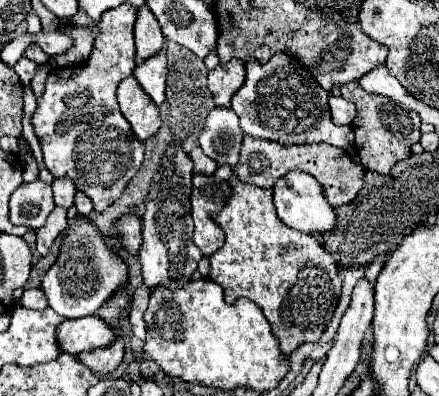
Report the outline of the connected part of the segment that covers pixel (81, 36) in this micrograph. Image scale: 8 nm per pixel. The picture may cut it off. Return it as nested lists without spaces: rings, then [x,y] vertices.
[[[87,26],[87,28],[77,28],[77,30],[71,30],[69,36],[75,40],[75,48],[71,48],[69,52],[57,56],[57,58],[51,58],[59,68],[63,66],[73,66],[75,62],[83,62],[89,58],[91,50],[93,50],[93,42],[99,34],[99,28],[97,26]]]

